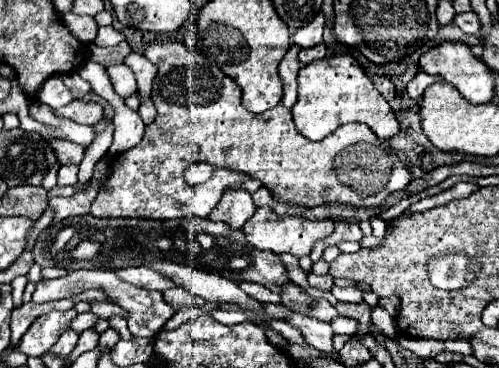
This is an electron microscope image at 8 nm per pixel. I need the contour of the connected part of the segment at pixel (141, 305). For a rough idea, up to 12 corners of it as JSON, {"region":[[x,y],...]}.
{"region":[[69,271],[40,281],[34,303],[102,289],[128,313],[128,329],[156,337],[174,315],[160,291],[126,283],[113,271]]}

